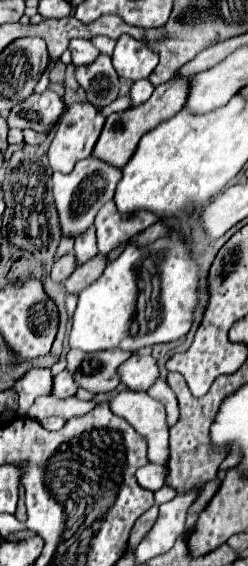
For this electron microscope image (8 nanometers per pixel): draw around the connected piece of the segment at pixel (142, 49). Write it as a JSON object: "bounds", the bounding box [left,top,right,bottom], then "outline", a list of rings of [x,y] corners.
{"bounds":[112,36,158,82],"outline":[[[122,36],[116,42],[116,50],[112,54],[112,64],[118,72],[118,76],[136,82],[136,80],[148,78],[152,74],[152,70],[158,64],[158,54],[152,52],[146,44],[138,42],[130,36]]]}

